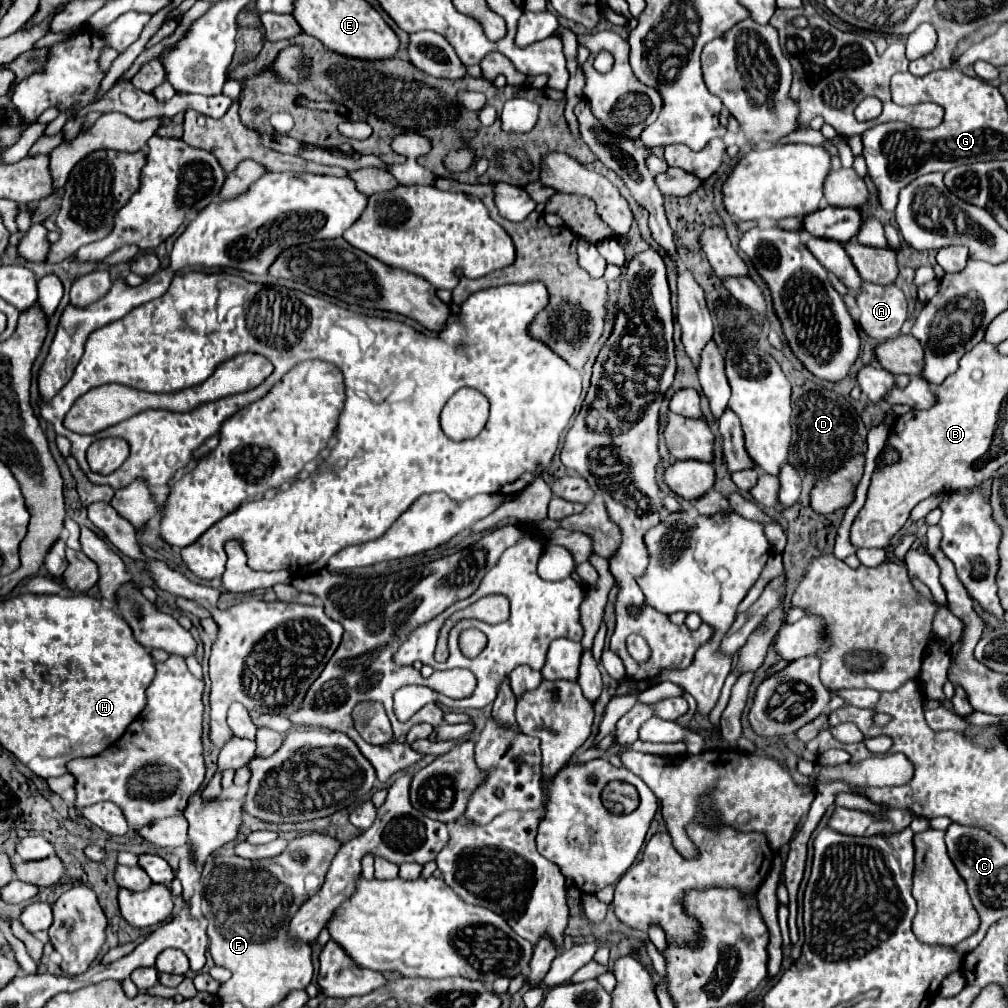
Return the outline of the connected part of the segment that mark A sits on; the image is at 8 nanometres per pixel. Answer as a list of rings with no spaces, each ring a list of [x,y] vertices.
[[[863,282],[859,292],[855,292],[855,300],[861,310],[857,324],[869,338],[883,342],[901,332],[907,318],[907,300],[901,288]]]

